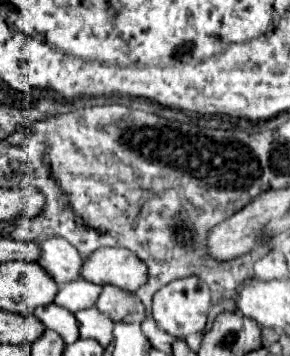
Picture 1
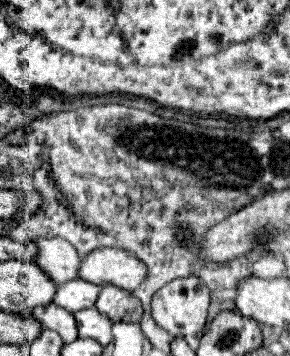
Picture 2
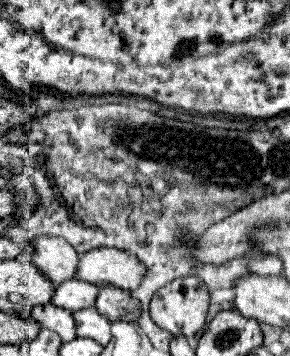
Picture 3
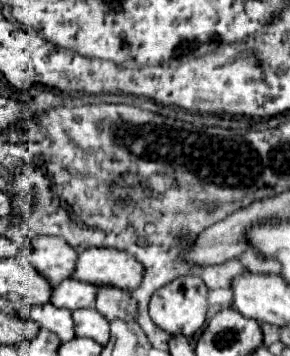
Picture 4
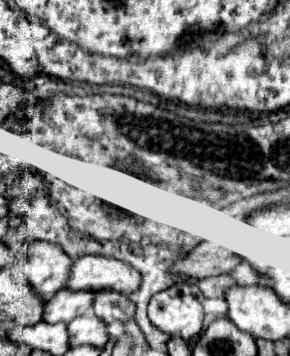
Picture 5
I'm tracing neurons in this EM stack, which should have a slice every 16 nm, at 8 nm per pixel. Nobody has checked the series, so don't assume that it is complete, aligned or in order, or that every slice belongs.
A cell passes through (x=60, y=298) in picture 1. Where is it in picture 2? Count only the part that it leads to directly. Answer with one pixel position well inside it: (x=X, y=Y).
(x=77, y=295)

